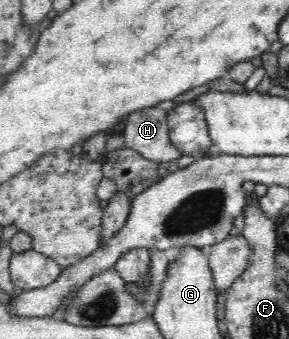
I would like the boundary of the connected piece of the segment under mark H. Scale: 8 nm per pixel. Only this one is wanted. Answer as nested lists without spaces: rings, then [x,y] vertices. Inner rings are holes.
[[[157,106],[129,114],[122,133],[126,147],[138,151],[145,159],[170,162],[184,155],[171,143],[168,112]]]

